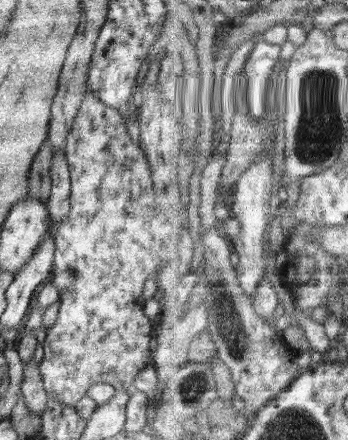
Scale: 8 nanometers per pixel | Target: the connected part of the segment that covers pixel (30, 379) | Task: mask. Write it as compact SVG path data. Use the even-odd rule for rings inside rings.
M32 360L23 367L23 376L21 391L24 395L26 405L30 412L41 417L46 409L47 393L43 387L43 378L40 374L40 366Z

